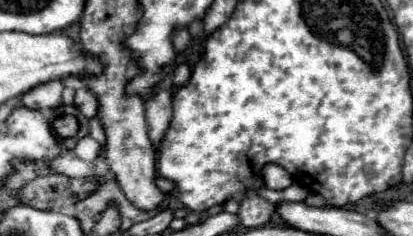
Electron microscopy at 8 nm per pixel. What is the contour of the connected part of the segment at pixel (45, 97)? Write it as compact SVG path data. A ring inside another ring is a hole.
M50 80L50 82L38 84L32 90L22 94L22 104L32 110L58 108L62 104L62 88L64 88L64 84L60 80Z

